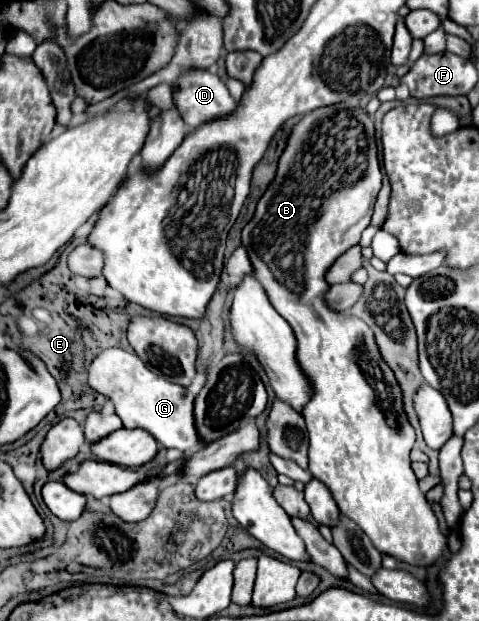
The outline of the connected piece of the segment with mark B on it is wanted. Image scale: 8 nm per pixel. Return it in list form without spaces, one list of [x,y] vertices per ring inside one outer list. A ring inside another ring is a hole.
[[[343,106],[321,108],[321,116],[327,118],[311,118],[311,114],[305,114],[293,128],[279,160],[277,176],[259,200],[255,216],[243,228],[241,240],[249,248],[257,280],[265,288],[273,308],[293,326],[299,364],[315,386],[315,396],[303,410],[309,430],[309,472],[329,488],[339,512],[369,534],[381,554],[427,568],[445,554],[447,536],[439,530],[437,518],[411,470],[409,452],[415,444],[415,430],[403,412],[399,384],[389,366],[381,360],[371,328],[355,316],[341,316],[329,310],[323,302],[323,294],[329,290],[325,282],[327,268],[345,250],[359,244],[361,232],[371,222],[373,204],[381,190],[383,176],[377,160],[373,120],[357,108],[343,110]]]

